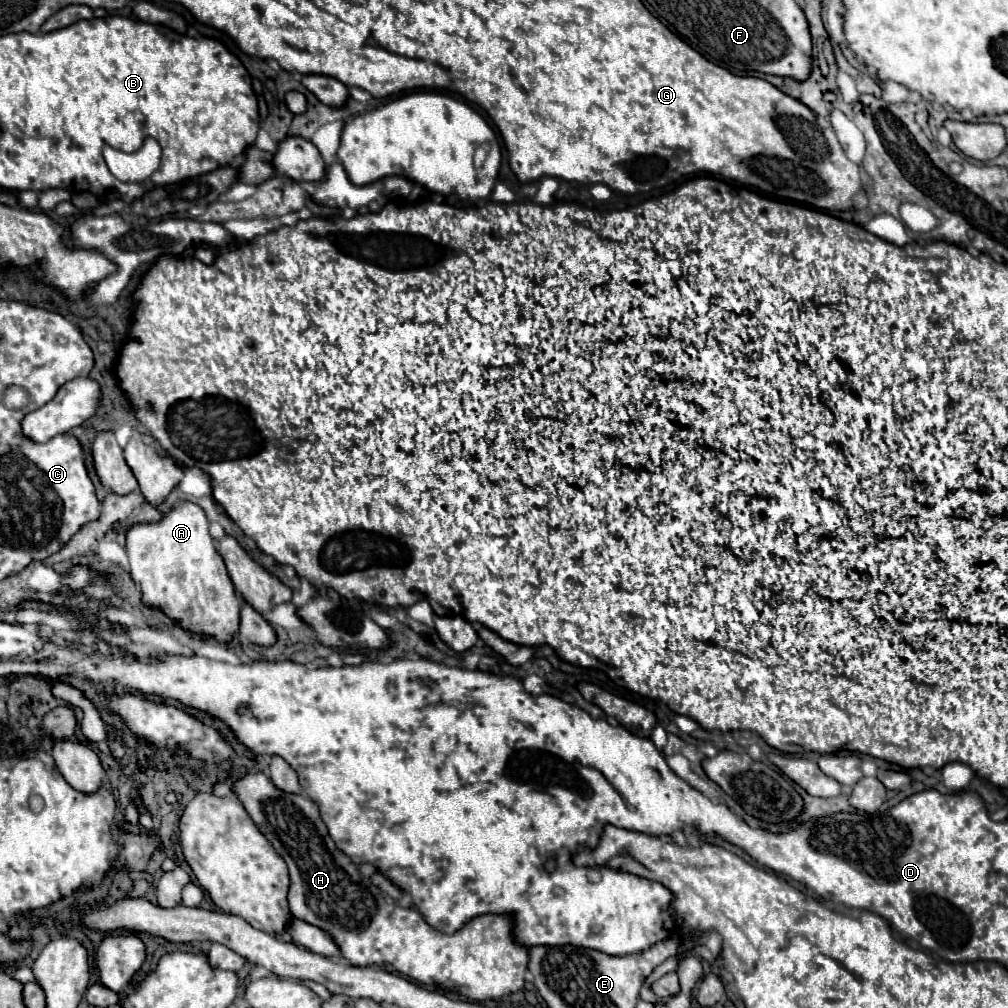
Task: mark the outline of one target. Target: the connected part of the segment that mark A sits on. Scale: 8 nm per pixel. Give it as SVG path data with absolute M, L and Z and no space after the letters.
M182 501L162 515L158 523L138 523L126 533L132 579L142 587L142 601L160 607L184 629L230 641L238 631L240 601L224 559L208 533L208 519L202 507Z

